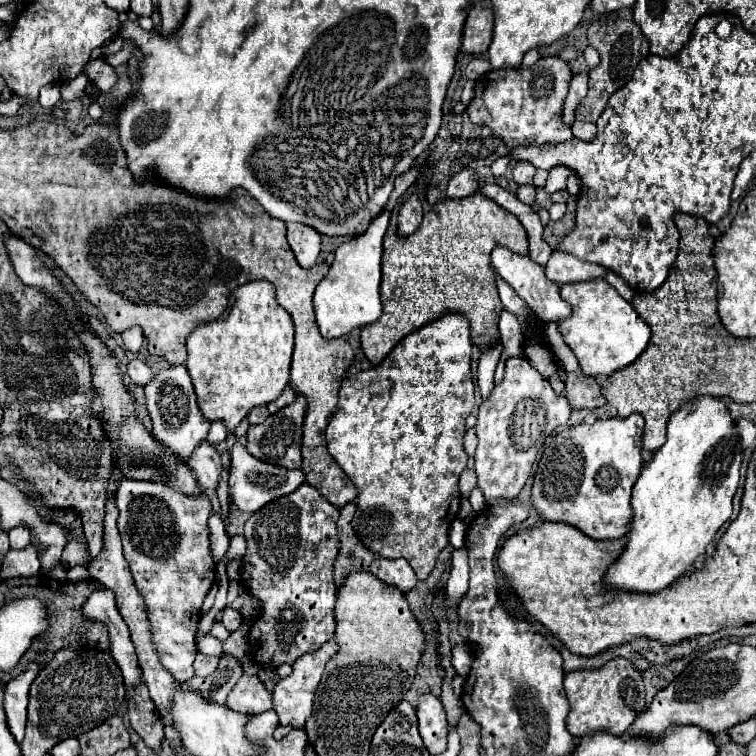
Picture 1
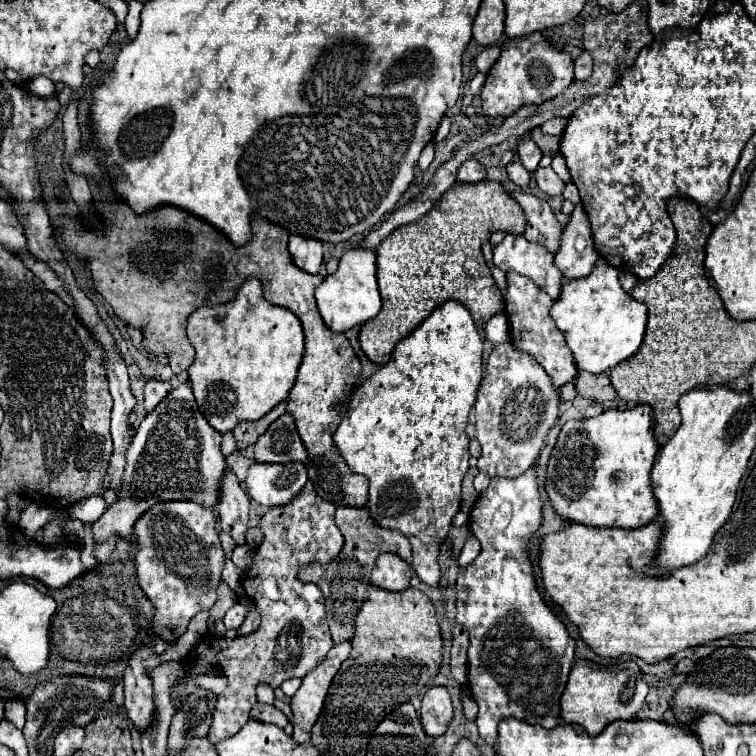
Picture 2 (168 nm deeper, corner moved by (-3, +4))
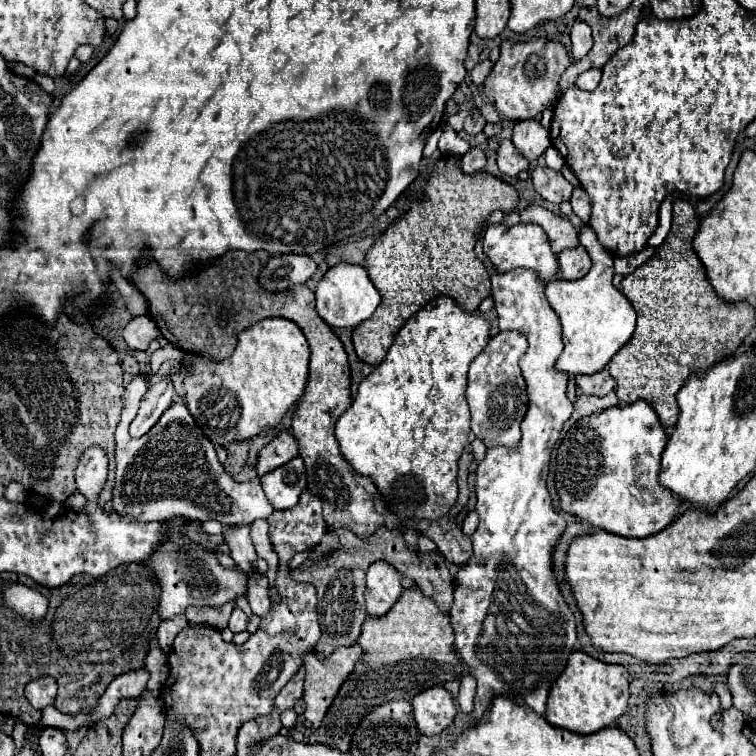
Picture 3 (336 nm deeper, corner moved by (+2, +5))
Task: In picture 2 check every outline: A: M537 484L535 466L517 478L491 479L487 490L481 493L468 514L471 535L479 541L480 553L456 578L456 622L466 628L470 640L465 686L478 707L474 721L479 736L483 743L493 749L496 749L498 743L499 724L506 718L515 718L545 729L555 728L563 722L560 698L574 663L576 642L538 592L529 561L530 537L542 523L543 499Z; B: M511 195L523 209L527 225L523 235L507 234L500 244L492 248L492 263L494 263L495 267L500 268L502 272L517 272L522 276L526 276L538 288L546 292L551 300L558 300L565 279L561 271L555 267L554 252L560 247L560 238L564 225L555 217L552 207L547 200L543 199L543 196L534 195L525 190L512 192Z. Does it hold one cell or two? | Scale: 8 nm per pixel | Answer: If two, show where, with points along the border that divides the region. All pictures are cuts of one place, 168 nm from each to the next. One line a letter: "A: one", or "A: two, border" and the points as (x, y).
A: one
B: two, border (521, 235), (530, 241), (540, 243), (553, 253)

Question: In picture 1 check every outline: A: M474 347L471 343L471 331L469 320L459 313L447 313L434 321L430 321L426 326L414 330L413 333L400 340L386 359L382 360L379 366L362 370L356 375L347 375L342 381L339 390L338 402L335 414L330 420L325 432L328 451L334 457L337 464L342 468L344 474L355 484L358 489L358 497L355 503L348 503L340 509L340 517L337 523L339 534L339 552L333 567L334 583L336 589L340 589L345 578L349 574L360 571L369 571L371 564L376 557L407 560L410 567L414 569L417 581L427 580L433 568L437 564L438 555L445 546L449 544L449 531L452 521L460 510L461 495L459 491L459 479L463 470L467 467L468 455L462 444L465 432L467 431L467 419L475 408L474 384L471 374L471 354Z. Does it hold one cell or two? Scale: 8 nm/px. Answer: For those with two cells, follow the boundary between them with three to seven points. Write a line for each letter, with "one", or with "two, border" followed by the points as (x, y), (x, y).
A: two, border (355, 502), (356, 509), (350, 522), (351, 528), (377, 556)

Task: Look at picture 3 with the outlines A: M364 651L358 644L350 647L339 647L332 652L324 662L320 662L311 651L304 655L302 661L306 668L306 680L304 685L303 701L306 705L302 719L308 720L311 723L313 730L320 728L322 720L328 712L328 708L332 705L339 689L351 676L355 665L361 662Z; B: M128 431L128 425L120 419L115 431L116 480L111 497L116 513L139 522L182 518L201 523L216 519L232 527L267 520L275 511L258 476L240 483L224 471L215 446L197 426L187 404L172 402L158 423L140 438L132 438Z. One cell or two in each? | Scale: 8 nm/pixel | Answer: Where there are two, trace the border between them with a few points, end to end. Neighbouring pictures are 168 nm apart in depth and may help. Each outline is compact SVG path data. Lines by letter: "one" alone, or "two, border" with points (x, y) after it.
A: one
B: one

